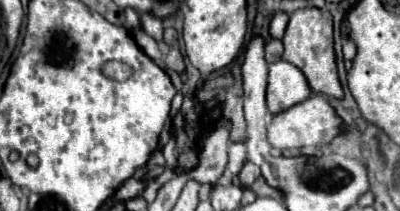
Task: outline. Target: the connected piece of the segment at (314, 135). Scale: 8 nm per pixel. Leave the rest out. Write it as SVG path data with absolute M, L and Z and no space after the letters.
M310 95L310 101L296 103L294 107L280 111L278 115L272 115L272 121L268 123L267 129L264 129L264 139L266 143L274 149L285 149L283 156L294 157L300 155L322 155L322 146L330 145L330 142L340 131L344 131L342 119L336 115L336 111L330 107L330 103L322 95Z

